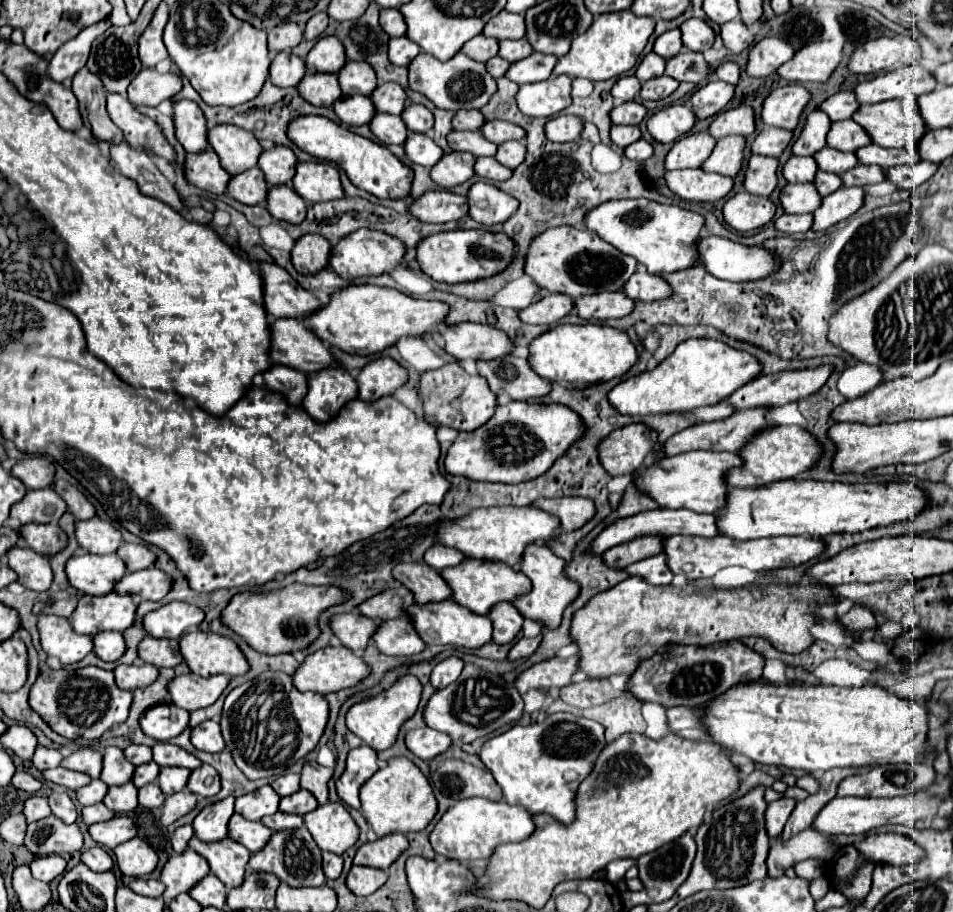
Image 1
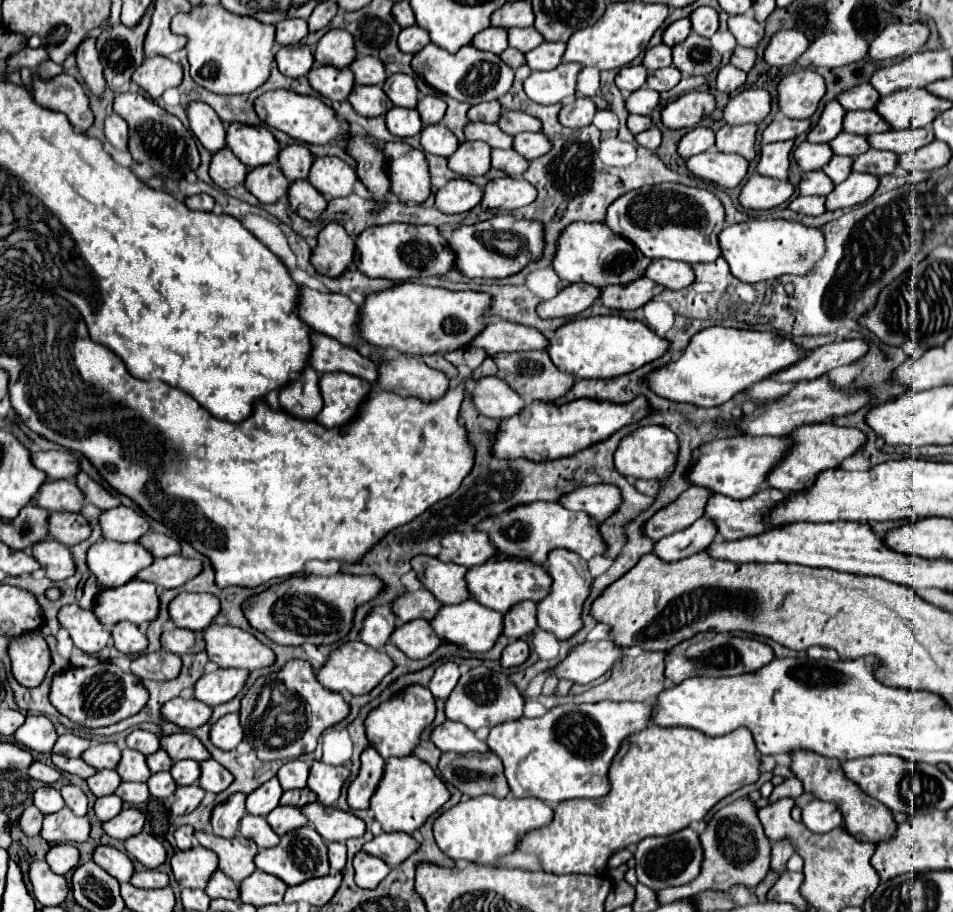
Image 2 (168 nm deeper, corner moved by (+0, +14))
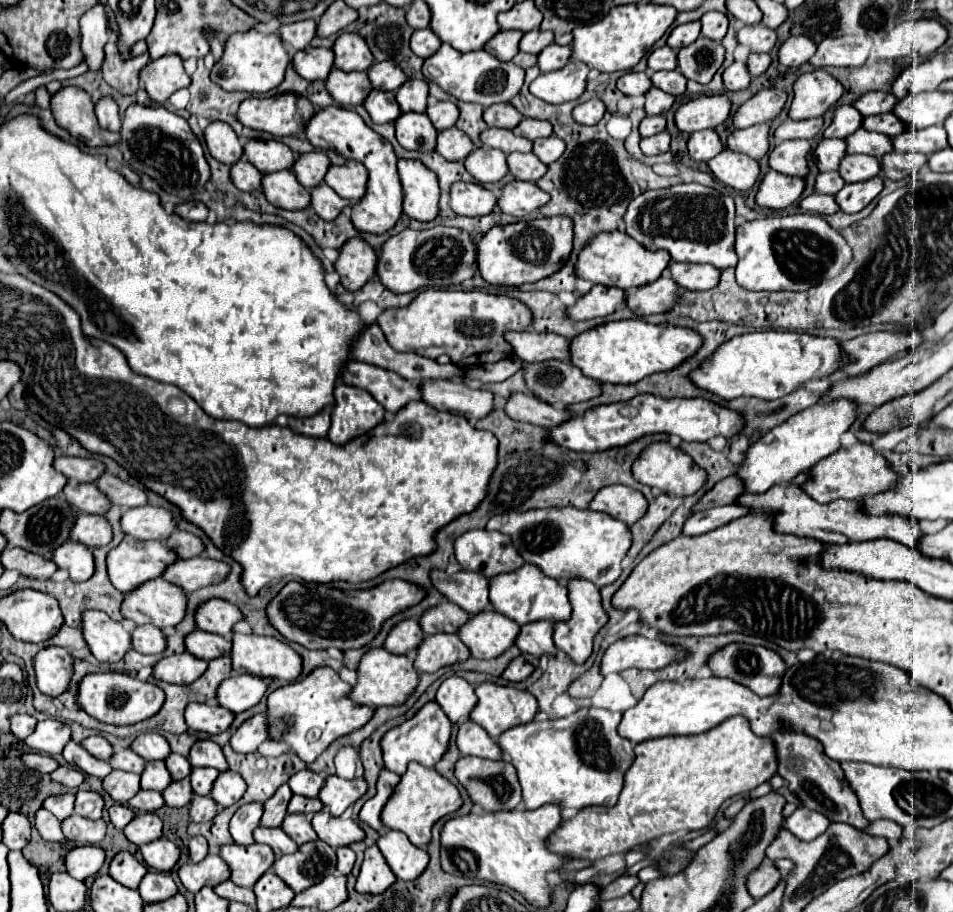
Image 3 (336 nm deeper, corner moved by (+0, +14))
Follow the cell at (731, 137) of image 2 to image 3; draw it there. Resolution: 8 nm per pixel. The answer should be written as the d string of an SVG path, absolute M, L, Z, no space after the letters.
M756 124L756 126L744 128L744 130L734 130L728 136L728 148L734 152L748 154L754 160L760 160L770 150L768 134L770 134L768 124Z

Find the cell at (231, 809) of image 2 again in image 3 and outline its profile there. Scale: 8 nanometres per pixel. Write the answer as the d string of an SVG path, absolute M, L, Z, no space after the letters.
M244 804L230 822L230 834L234 838L236 844L248 846L254 844L254 836L252 832L260 826L260 818L262 818L262 804Z

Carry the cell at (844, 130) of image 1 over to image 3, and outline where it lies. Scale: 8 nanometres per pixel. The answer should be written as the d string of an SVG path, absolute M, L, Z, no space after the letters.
M892 112L890 114L880 114L880 116L868 116L868 118L864 118L862 126L866 130L880 132L880 134L886 134L886 136L892 136L892 138L906 130L906 124L900 122L900 118Z

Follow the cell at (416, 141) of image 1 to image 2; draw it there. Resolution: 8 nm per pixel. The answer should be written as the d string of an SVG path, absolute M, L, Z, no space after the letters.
M442 122L424 126L420 132L420 144L424 152L444 156L444 158L448 158L458 148L456 136Z

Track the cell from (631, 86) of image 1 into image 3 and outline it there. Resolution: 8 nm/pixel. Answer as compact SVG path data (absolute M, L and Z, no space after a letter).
M626 72L618 80L618 90L626 96L640 96L652 88L650 78L644 72Z

